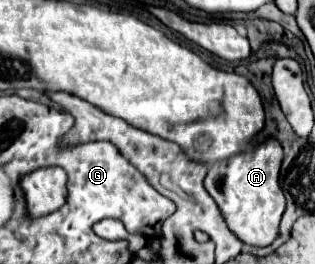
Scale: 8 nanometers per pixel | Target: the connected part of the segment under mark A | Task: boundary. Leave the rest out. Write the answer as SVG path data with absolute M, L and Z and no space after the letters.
M275 140L241 152L221 166L213 164L205 178L205 190L217 202L227 228L251 248L269 246L279 234L279 222L285 210L285 196L279 186L279 168L281 168L283 150Z

